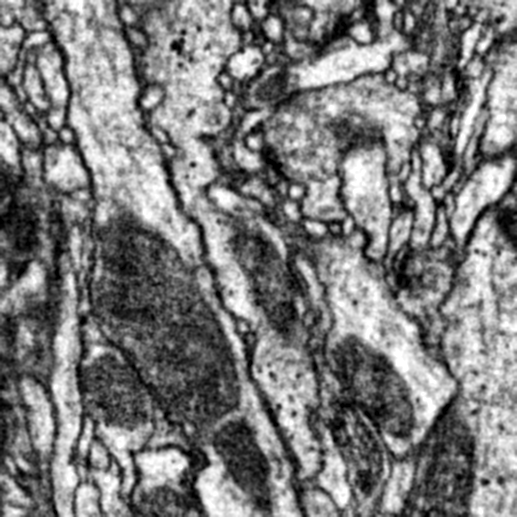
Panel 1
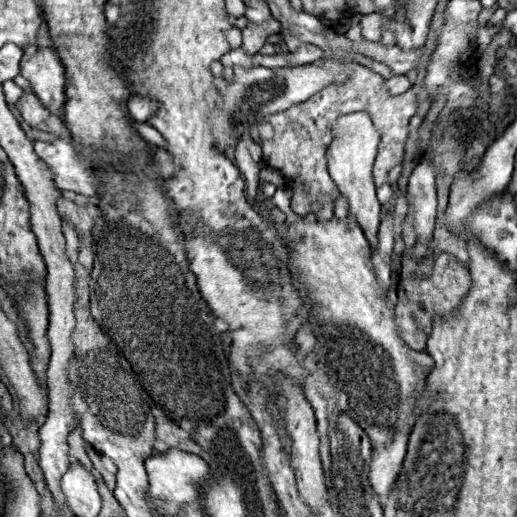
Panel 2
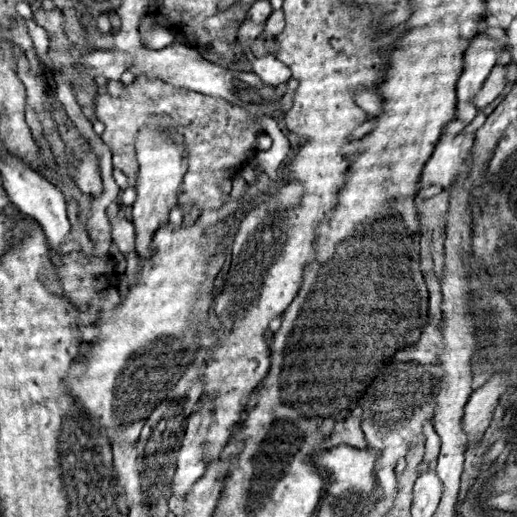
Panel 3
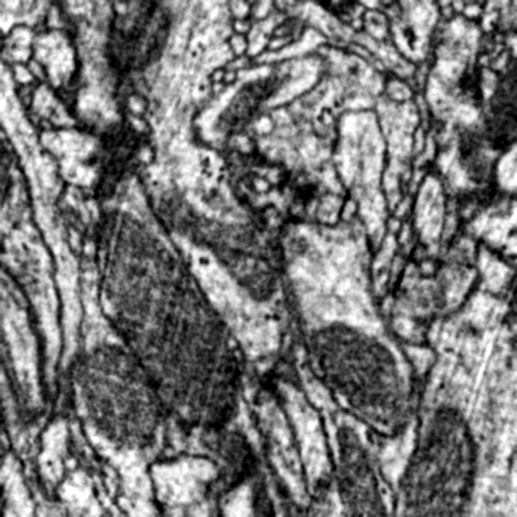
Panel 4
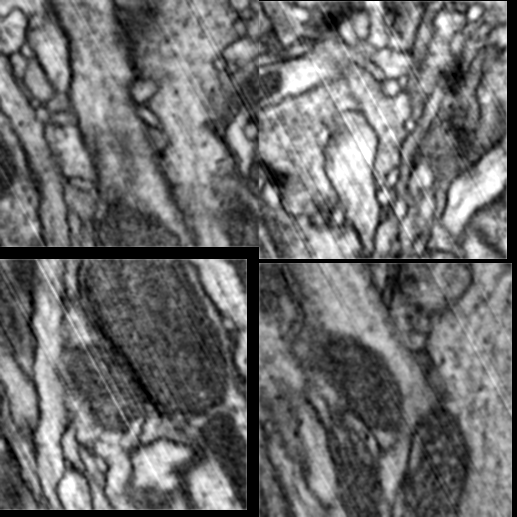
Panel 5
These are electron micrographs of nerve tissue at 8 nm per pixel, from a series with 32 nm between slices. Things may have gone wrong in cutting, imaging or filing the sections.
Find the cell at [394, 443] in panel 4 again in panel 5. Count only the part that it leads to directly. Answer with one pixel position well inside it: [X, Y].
[393, 465]

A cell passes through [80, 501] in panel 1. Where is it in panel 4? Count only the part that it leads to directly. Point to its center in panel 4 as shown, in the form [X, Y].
[78, 495]

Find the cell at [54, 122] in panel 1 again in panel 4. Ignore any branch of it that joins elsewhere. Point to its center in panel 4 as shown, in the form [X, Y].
[54, 50]

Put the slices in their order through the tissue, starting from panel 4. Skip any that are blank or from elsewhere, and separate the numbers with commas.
4, 2, 5, 3, 1

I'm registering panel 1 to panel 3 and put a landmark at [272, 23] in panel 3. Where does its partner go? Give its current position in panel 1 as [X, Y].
[243, 14]

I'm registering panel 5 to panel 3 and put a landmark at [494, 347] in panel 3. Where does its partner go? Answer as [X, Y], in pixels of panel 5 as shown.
[14, 326]

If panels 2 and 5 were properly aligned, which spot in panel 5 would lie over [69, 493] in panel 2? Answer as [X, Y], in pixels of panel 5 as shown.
[64, 499]

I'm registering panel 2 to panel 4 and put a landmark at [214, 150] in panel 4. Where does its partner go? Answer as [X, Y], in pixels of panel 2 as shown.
[228, 159]

